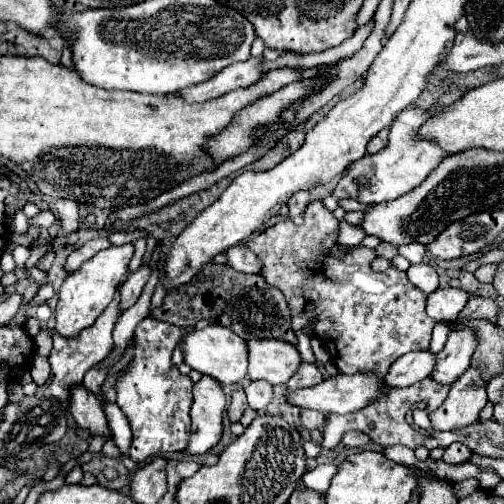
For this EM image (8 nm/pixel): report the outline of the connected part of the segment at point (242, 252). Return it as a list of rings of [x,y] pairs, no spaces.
[[[245,245],[229,247],[225,251],[225,257],[227,257],[229,267],[233,267],[235,271],[241,271],[241,273],[259,273],[259,263],[257,263],[255,255]]]

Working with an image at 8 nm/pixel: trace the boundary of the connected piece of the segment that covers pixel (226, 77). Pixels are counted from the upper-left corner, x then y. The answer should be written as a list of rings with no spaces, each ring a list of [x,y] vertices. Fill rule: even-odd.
[[[249,57],[247,61],[233,63],[219,71],[219,75],[211,77],[207,83],[199,83],[195,87],[187,87],[177,95],[183,95],[191,103],[203,103],[207,99],[225,95],[239,87],[249,87],[257,83],[263,75],[263,57]]]

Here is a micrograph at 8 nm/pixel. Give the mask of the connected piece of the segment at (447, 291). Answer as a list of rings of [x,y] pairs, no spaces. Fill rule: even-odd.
[[[443,287],[431,293],[426,300],[426,313],[433,317],[433,321],[455,321],[459,311],[465,307],[469,299],[469,293],[463,289],[453,289],[453,287]]]

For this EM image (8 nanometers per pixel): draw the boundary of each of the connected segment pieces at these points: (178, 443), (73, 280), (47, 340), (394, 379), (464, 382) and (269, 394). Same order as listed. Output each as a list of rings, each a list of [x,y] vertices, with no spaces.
[[[149,315],[137,325],[133,333],[135,345],[131,347],[131,361],[115,381],[117,405],[129,419],[133,431],[133,443],[129,451],[133,461],[145,461],[161,453],[185,451],[189,445],[189,409],[193,403],[193,381],[189,375],[181,375],[179,367],[171,361],[173,349],[177,347],[179,339],[179,327],[157,321]]]
[[[121,245],[121,247],[109,247],[99,251],[95,257],[85,261],[75,273],[71,273],[61,289],[59,289],[59,303],[55,307],[55,331],[67,339],[77,337],[83,329],[91,327],[95,319],[107,309],[107,305],[113,301],[117,285],[127,275],[127,265],[133,257],[133,245]]]
[[[41,329],[41,331],[33,337],[33,341],[35,341],[35,355],[37,355],[37,357],[47,357],[49,351],[51,351],[51,335]]]
[[[429,349],[411,351],[391,365],[391,371],[385,375],[385,379],[393,387],[407,387],[429,377],[431,371],[435,369],[435,363],[437,363],[437,355],[431,353]]]
[[[471,365],[449,391],[443,405],[431,413],[431,423],[435,431],[461,429],[477,421],[479,411],[487,403],[487,381],[481,375],[481,367]]]
[[[251,381],[247,387],[245,387],[245,393],[247,393],[247,401],[249,401],[249,407],[259,411],[263,407],[267,407],[271,401],[273,401],[273,385],[267,383],[267,381]]]

